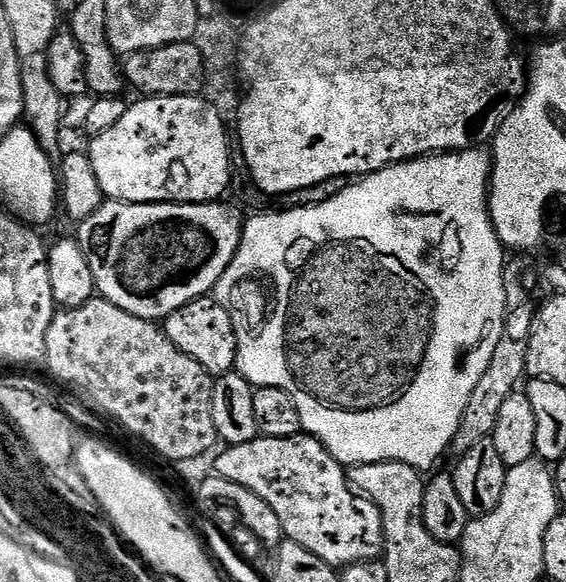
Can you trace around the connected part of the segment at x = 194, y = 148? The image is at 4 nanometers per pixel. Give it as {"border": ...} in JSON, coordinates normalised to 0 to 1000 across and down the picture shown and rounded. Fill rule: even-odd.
{"border":[[[327,162],[325,165],[297,165],[295,168],[253,167],[251,175],[224,180],[219,199],[191,227],[177,227],[157,239],[155,263],[163,275],[163,289],[170,294],[170,309],[177,309],[177,323],[189,342],[205,347],[383,347],[392,332],[406,320],[406,244],[399,239],[401,211],[392,210],[382,189],[357,165]]]}

